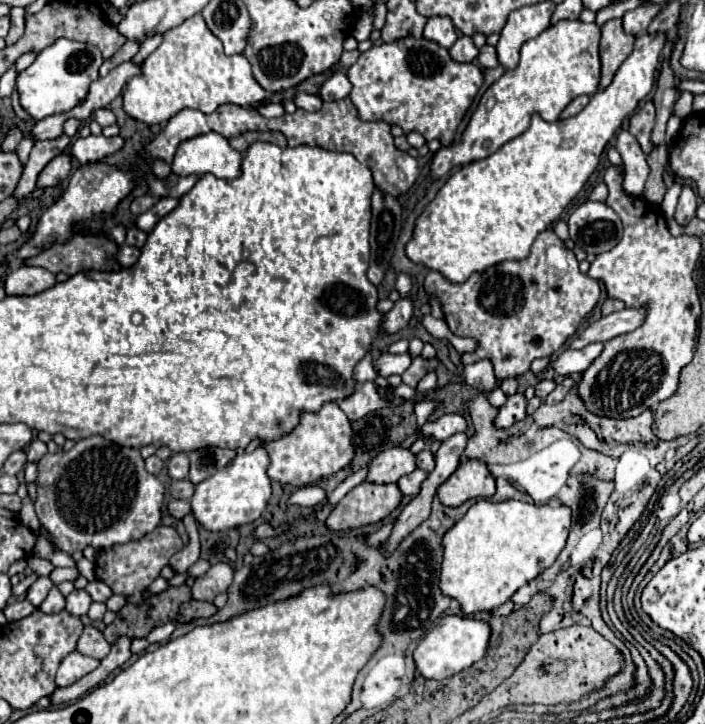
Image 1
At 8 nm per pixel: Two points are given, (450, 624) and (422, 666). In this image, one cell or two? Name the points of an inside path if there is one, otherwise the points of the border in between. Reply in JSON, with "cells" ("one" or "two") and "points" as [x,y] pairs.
{"cells":"one","points":[[443,650]]}

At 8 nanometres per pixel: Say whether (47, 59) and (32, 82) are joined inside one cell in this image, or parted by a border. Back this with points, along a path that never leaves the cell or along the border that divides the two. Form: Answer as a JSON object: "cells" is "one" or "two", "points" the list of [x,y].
{"cells":"one","points":[[45,73]]}

